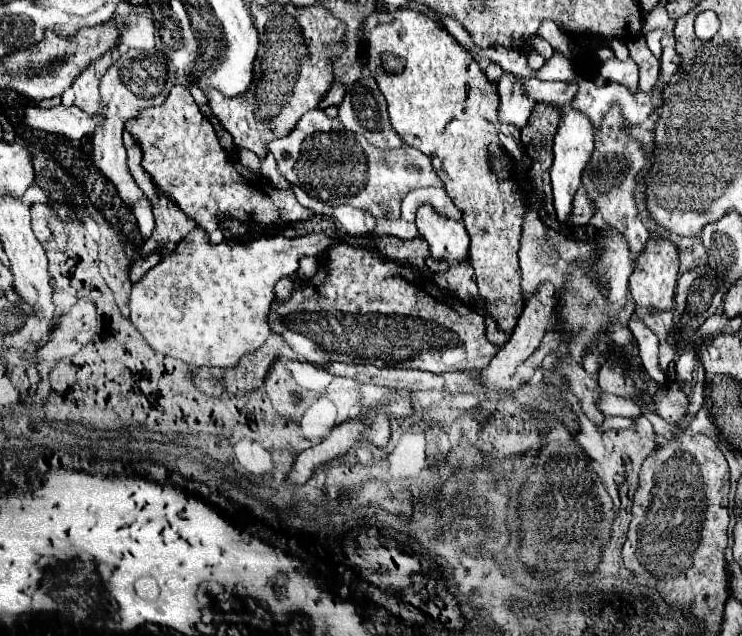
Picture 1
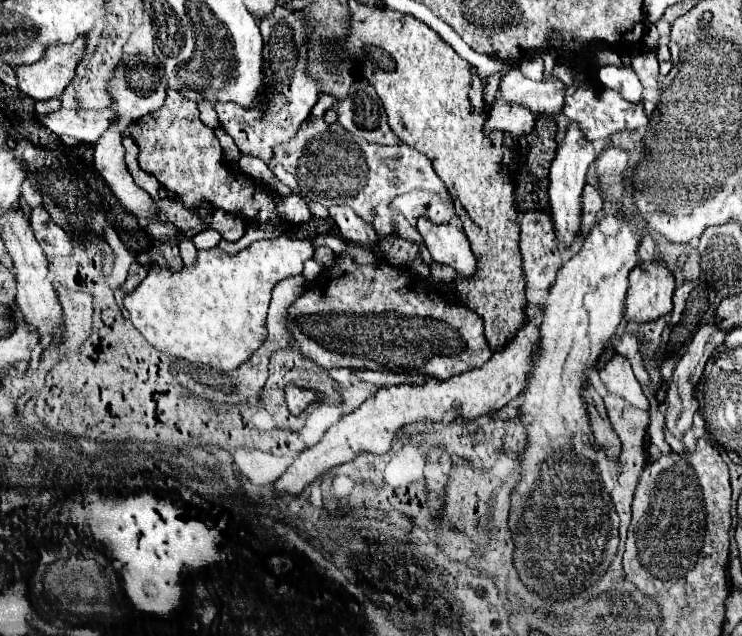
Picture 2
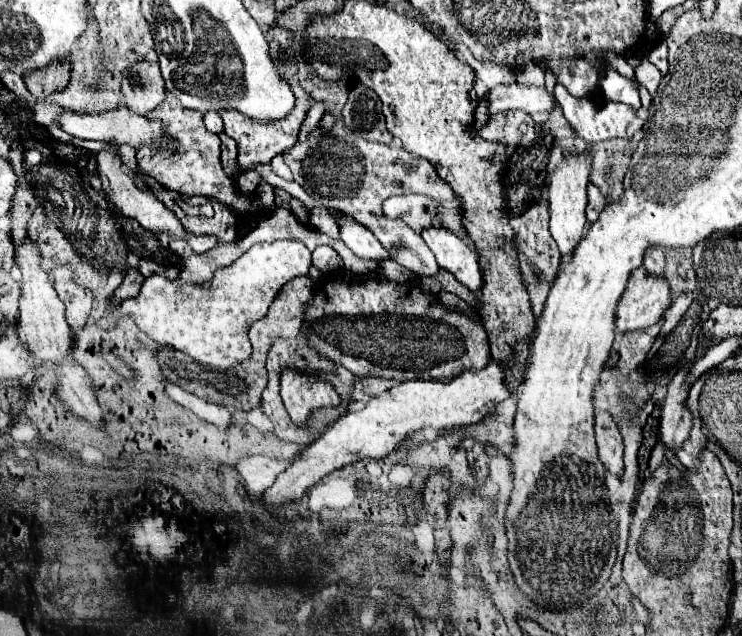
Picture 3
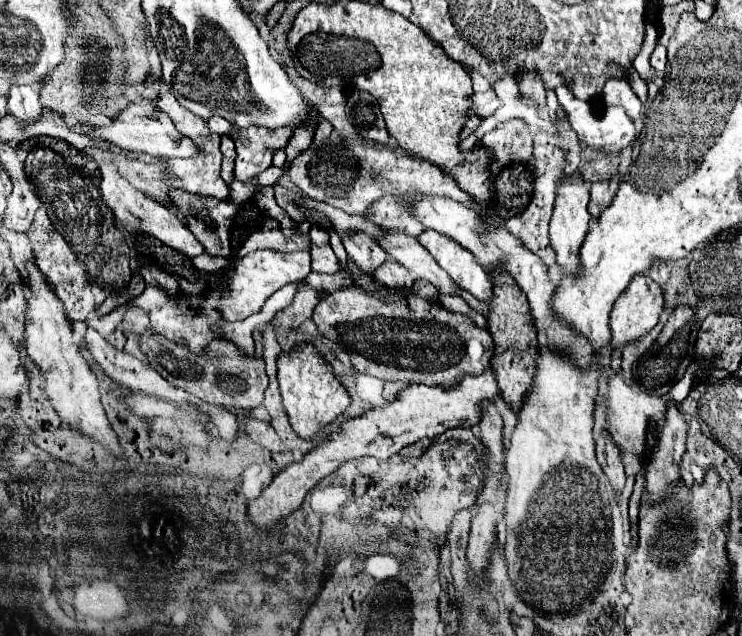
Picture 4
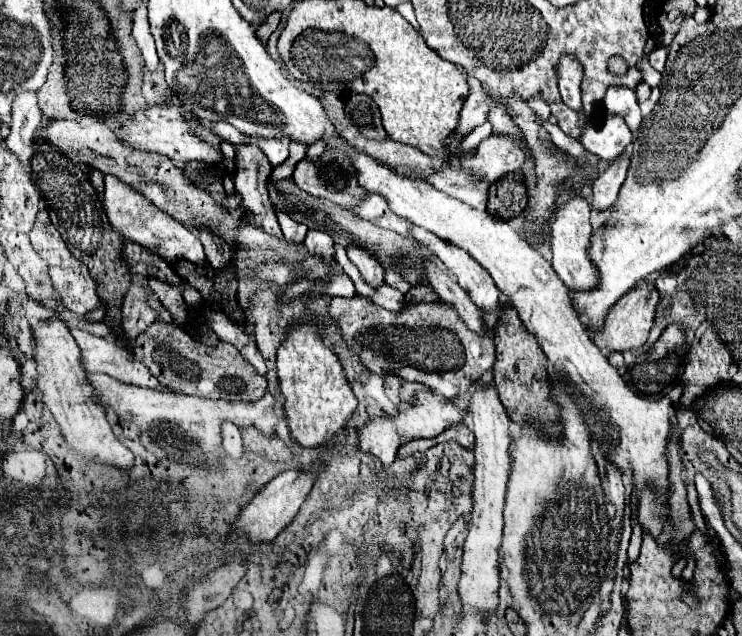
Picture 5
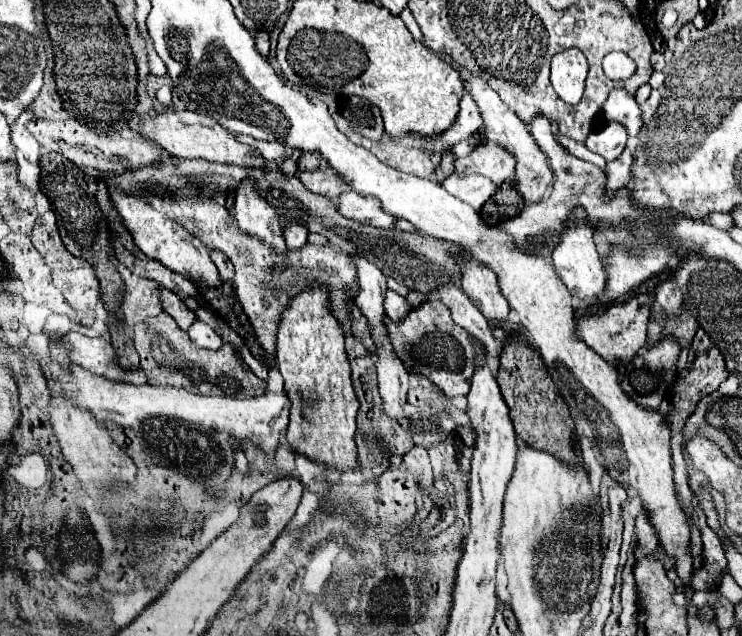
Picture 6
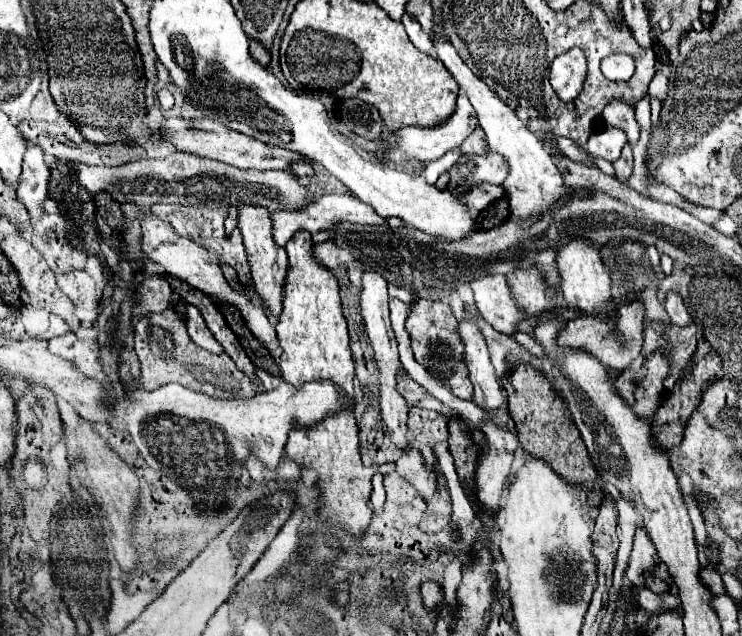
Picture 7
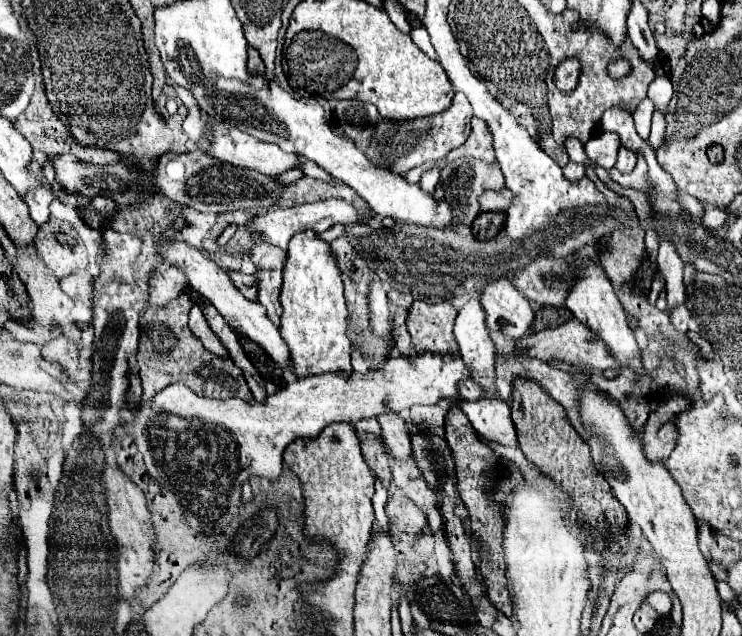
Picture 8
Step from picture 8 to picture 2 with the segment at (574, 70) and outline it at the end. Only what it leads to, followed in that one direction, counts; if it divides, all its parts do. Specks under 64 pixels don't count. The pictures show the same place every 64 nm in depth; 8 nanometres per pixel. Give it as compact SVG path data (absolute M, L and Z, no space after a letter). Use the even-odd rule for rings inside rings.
M584 84L584 86L572 90L570 94L566 94L562 112L566 114L566 118L570 122L578 124L578 128L582 130L582 134L590 142L594 142L594 140L606 140L608 136L612 136L616 132L634 132L640 126L646 126L648 124L648 118L644 114L642 102L640 104L630 104L630 102L626 102L620 96L620 92L614 92L614 90L598 92L590 84Z

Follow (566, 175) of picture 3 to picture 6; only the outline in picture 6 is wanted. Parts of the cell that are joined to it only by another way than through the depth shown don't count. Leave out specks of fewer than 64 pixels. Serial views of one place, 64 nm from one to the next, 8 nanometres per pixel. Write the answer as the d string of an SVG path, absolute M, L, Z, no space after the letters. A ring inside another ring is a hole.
M578 208L570 214L568 230L560 236L560 242L552 252L552 262L554 262L556 274L560 276L560 280L568 288L568 292L572 292L572 296L578 296L580 300L590 300L590 298L600 296L600 292L604 292L608 274L606 274L606 268L594 246L592 228L590 228L590 224L586 224L586 212L582 208Z

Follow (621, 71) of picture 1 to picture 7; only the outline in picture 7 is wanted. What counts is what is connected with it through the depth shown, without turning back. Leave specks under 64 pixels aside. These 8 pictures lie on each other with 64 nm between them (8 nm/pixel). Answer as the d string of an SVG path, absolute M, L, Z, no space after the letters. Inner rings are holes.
M612 100L606 108L604 108L604 120L608 126L616 126L620 128L626 136L628 136L628 142L638 142L638 134L640 134L640 128L636 124L636 118L634 118L634 108L624 104L622 100Z

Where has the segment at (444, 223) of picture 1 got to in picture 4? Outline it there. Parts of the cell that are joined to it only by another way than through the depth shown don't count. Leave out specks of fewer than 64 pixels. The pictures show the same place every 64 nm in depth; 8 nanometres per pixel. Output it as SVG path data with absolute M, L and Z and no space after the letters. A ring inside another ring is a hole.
M424 230L418 236L418 242L428 248L428 252L436 258L436 262L454 278L454 282L470 292L480 302L490 304L494 296L494 284L490 280L490 274L480 268L472 252L456 244L452 238L438 234L434 230Z

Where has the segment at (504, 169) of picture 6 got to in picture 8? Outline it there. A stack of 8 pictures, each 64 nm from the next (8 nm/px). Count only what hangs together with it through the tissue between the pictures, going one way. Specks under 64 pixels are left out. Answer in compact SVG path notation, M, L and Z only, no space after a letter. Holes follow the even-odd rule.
M460 158L460 160L450 162L440 172L438 184L444 188L446 200L448 200L448 204L452 204L452 212L456 212L456 224L452 224L452 228L458 230L460 226L472 226L476 216L482 212L480 202L478 202L480 192L486 192L486 190L500 192L500 190L504 190L504 176L502 176L502 170L500 170L498 164L488 166L488 164L474 160L474 158Z

